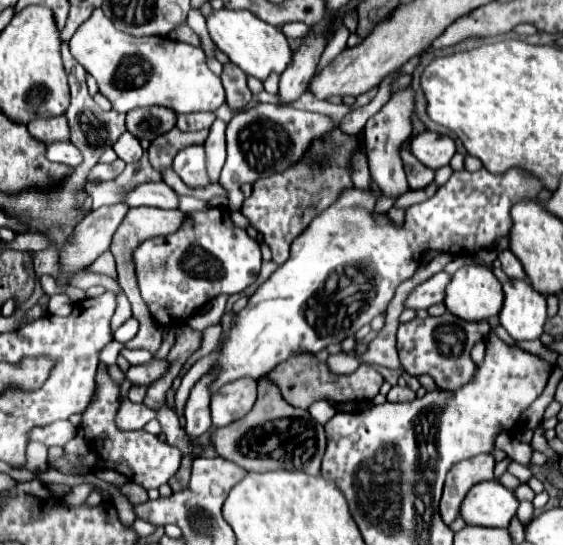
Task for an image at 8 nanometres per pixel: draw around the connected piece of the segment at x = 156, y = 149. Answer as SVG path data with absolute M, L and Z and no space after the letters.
M177 127L171 129L169 133L159 135L157 139L151 141L149 147L149 161L155 171L163 173L167 167L171 167L173 157L185 149L185 145L205 145L209 135L209 129L201 129L197 133L181 133Z

